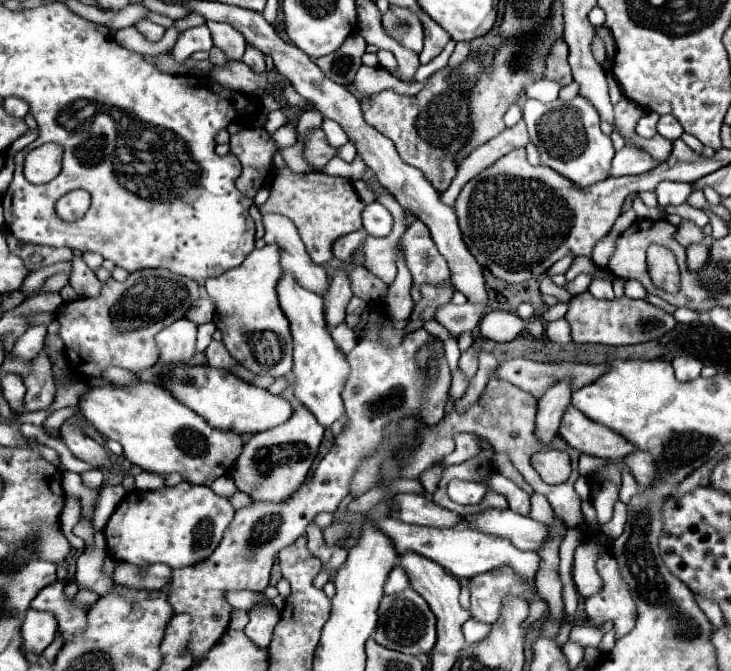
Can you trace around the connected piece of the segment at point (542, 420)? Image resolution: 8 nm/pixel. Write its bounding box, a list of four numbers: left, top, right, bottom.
[535,381,571,445]

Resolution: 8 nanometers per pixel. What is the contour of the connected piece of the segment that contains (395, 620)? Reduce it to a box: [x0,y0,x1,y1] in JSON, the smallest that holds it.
[375,589,437,655]

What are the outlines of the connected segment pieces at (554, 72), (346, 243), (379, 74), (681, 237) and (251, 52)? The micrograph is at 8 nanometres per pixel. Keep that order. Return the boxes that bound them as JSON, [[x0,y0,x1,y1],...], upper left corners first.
[[543,39,573,85],[333,231,365,261],[349,65,423,99],[675,220,713,253],[243,45,267,71]]

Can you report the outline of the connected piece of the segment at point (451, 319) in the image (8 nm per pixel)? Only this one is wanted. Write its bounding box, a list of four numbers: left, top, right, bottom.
[435,303,485,337]

